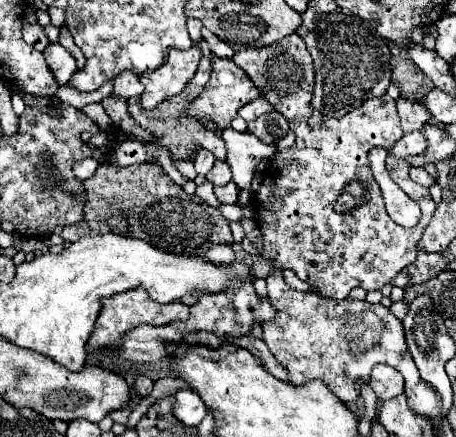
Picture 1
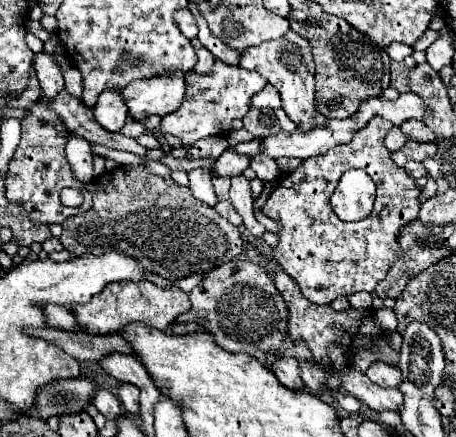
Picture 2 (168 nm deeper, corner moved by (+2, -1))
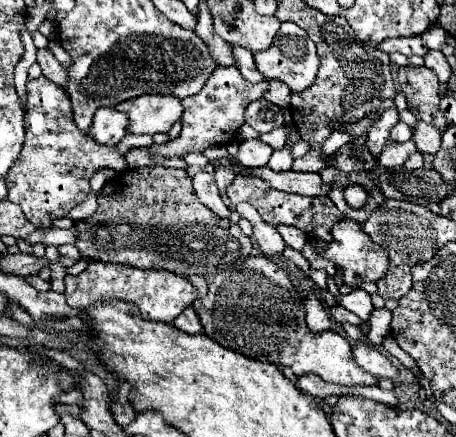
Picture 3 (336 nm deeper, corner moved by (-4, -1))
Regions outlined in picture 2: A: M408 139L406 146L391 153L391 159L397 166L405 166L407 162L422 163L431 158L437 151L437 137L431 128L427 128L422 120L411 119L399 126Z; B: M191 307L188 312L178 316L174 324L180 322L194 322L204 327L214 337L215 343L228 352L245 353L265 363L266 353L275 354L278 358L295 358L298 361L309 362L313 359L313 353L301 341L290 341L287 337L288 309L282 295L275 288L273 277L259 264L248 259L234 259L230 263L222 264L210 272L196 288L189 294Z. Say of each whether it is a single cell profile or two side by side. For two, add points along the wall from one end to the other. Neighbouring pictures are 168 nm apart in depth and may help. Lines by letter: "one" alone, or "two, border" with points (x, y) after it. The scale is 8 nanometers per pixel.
A: two, border (408, 139), (416, 139), (419, 142), (436, 141)
B: one

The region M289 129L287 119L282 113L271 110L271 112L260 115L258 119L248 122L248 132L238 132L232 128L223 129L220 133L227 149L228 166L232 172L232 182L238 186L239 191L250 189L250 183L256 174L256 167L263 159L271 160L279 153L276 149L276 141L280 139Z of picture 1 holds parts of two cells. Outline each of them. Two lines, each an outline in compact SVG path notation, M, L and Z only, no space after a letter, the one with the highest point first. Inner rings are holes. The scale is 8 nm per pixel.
M271 110L271 112L260 115L258 119L248 122L248 132L260 139L260 141L271 144L276 144L286 131L289 129L287 119L282 113Z
M232 128L220 133L227 149L228 166L232 172L232 182L239 191L250 189L256 174L256 167L263 159L271 160L279 153L274 143L266 144L249 132L238 132Z

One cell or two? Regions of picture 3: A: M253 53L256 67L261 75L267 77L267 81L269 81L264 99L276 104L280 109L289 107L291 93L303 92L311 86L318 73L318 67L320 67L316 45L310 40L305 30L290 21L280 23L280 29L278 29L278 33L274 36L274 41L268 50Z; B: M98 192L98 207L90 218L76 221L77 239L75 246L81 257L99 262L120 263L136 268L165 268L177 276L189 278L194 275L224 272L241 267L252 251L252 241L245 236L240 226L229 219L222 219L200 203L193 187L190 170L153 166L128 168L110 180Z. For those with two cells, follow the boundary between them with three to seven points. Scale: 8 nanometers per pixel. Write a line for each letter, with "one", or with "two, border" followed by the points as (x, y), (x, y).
A: two, border (269, 81), (271, 79), (278, 79), (291, 92)
B: one

